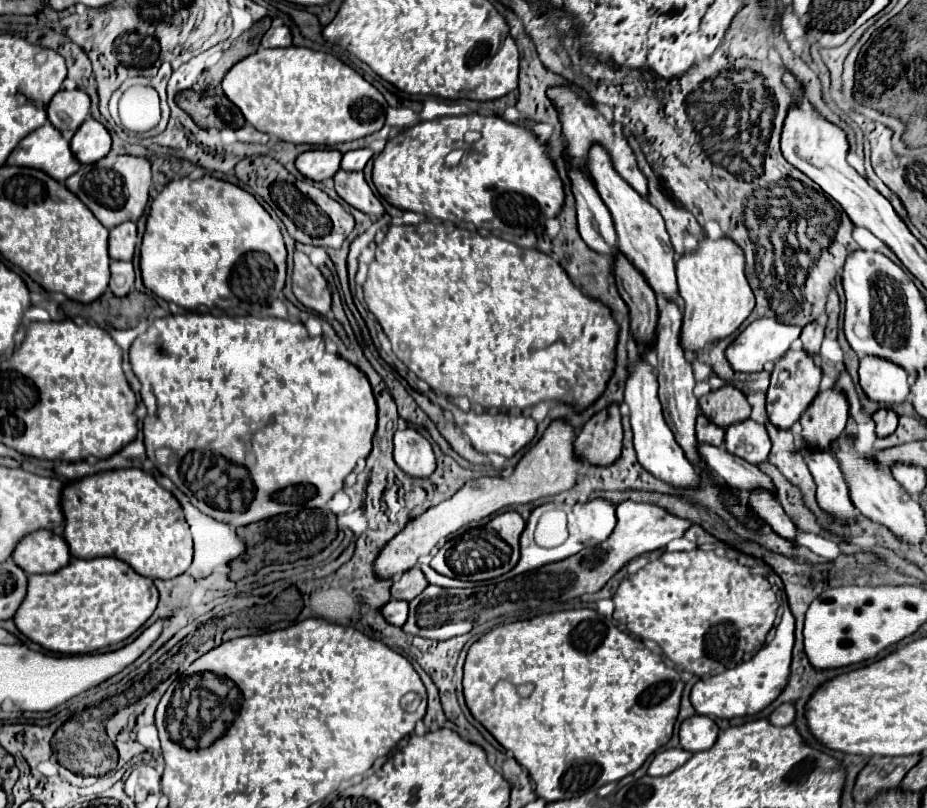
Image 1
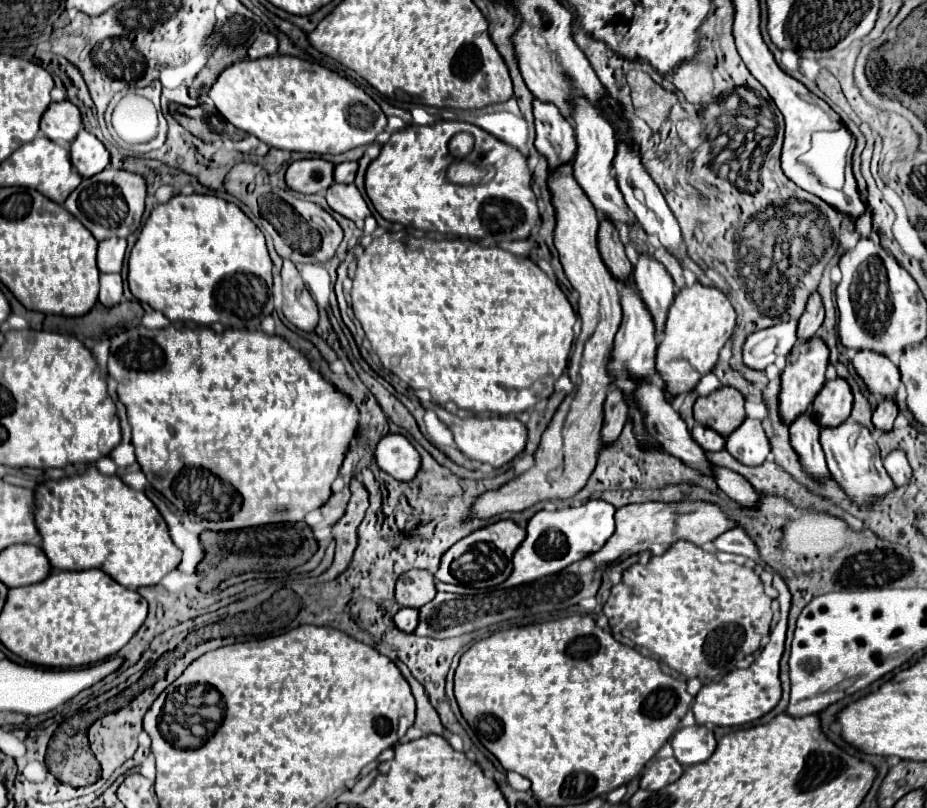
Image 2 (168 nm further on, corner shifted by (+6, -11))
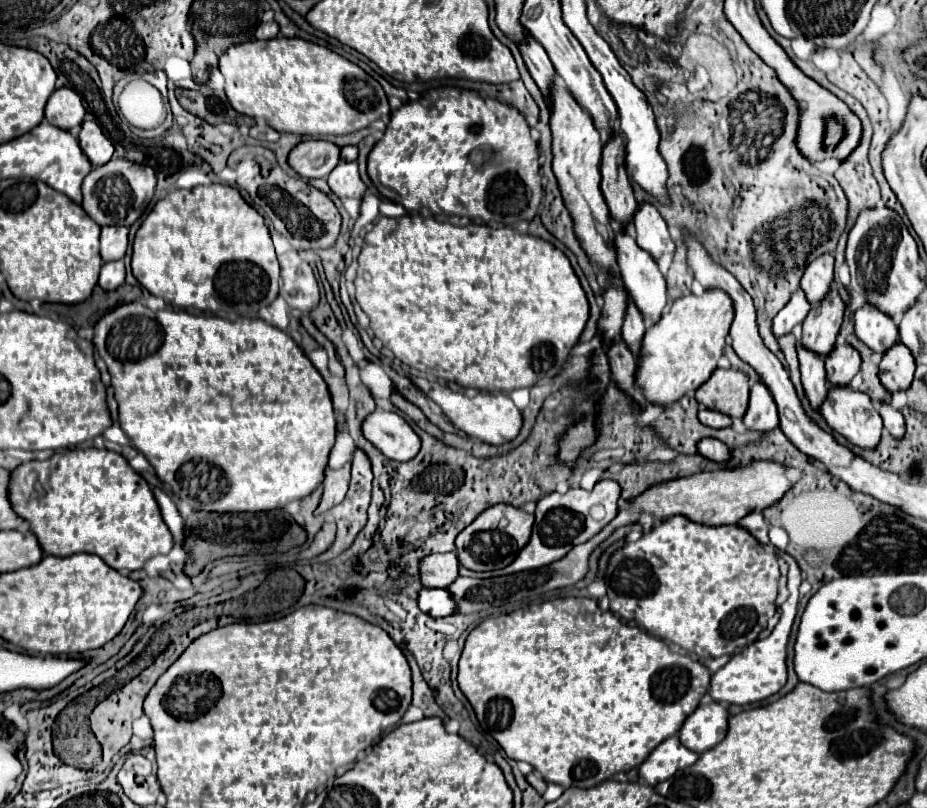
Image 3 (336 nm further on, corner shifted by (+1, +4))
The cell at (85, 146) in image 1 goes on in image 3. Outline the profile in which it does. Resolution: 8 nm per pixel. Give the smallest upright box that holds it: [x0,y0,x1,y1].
[79,120,113,166]

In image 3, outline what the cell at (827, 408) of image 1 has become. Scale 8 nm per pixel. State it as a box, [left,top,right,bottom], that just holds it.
[825,344,861,386]

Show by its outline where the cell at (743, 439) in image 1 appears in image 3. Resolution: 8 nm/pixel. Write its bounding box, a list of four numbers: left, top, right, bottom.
[743,382,779,432]

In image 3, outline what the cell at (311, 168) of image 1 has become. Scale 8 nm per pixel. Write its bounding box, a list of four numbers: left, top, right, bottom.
[289,140,339,178]

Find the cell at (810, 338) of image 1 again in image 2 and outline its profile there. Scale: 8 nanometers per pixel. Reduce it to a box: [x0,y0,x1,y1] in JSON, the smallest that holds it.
[798,291,824,339]

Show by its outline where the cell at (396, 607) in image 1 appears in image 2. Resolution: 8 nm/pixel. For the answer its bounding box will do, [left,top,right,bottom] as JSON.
[394,607,418,633]

